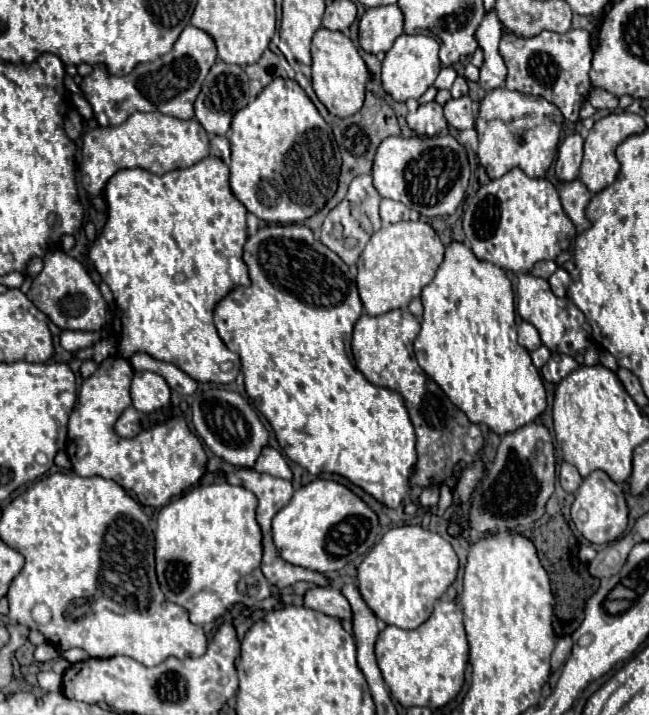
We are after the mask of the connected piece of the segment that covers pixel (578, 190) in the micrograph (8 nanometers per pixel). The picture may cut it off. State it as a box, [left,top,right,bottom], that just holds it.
[558,179,590,233]

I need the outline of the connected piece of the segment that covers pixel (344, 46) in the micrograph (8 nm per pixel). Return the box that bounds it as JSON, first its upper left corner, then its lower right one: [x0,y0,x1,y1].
[312,29,370,117]

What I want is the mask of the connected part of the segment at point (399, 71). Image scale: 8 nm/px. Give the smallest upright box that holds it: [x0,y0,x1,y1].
[382,35,442,101]

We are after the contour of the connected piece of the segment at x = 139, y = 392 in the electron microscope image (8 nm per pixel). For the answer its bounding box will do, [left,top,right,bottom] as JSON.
[130,371,170,413]

